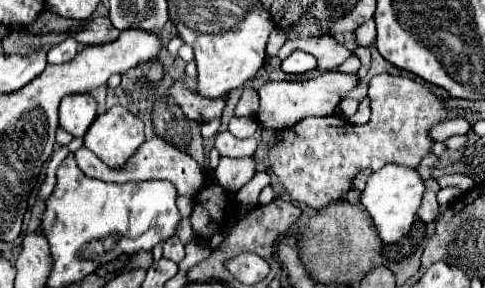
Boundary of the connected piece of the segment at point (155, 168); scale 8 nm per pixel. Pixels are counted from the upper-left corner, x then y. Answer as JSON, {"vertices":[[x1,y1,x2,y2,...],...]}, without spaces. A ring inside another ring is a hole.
{"vertices":[[154,136,152,140,146,140,136,152,134,156,128,158,128,162,120,168,110,168,106,166,98,156,94,156,88,148,80,148,74,152,74,158,78,162,78,168,88,176,88,178,96,178,96,180,104,180,104,182,130,182,130,180,168,180,176,186,178,194,182,196,196,196,200,192,200,186,204,184,204,174,202,168,198,166,198,162,194,162,194,158,190,158,188,154,180,152,178,148,174,148,172,144,168,144,166,140]]}

